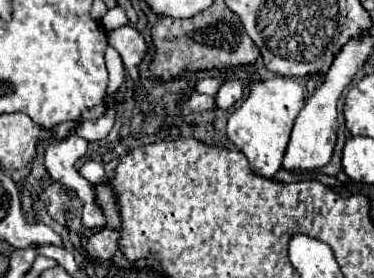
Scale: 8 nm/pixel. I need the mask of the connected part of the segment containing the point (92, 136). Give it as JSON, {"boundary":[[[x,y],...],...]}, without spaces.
{"boundary":[[[111,108],[107,112],[107,116],[103,116],[99,120],[85,120],[85,122],[81,122],[77,126],[77,134],[81,138],[85,138],[87,142],[91,142],[91,144],[93,142],[101,142],[113,128],[113,116],[115,116],[115,110]]]}

